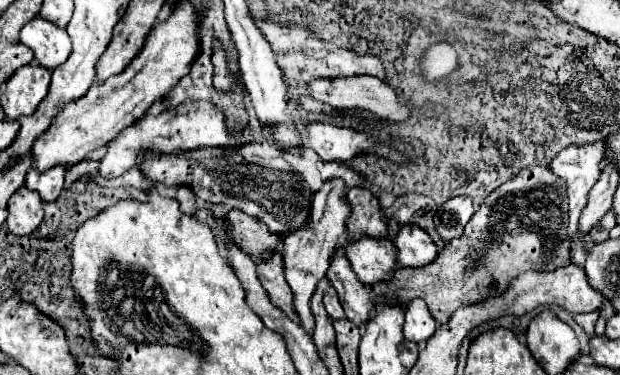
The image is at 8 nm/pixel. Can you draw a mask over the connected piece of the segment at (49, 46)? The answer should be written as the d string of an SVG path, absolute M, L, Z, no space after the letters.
M34 17L20 31L20 41L34 51L38 63L46 69L54 69L62 65L72 49L72 39L68 37L64 27L52 25L42 17Z

